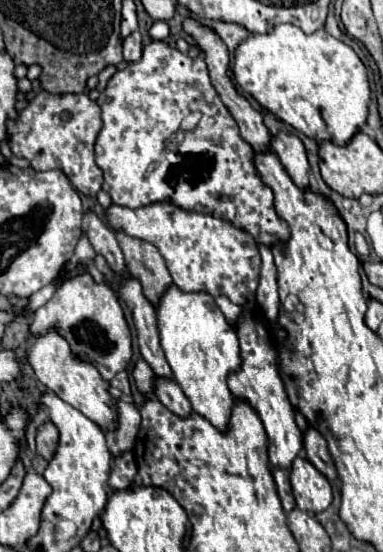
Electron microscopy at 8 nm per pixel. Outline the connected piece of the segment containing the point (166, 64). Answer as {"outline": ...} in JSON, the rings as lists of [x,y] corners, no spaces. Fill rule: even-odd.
{"outline":[[[152,41],[144,47],[144,55],[138,63],[128,65],[108,81],[108,87],[98,97],[98,105],[102,107],[104,125],[96,139],[96,163],[104,171],[102,189],[110,193],[112,203],[136,209],[154,201],[168,201],[188,211],[214,211],[224,215],[264,245],[288,239],[288,225],[274,209],[274,193],[262,183],[256,167],[252,165],[254,149],[240,137],[236,121],[210,85],[202,55],[192,59],[178,49],[170,49],[166,41]],[[194,111],[202,113],[198,127],[192,133],[186,133],[176,153],[164,153],[162,143],[180,127],[182,119]]]}

